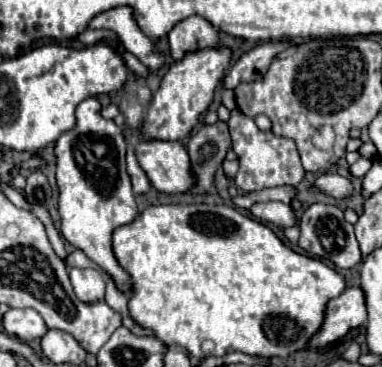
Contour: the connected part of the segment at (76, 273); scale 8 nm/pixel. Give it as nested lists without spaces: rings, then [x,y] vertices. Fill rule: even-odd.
[[[70,268],[70,280],[74,292],[84,302],[96,302],[104,298],[104,276],[94,268]]]

